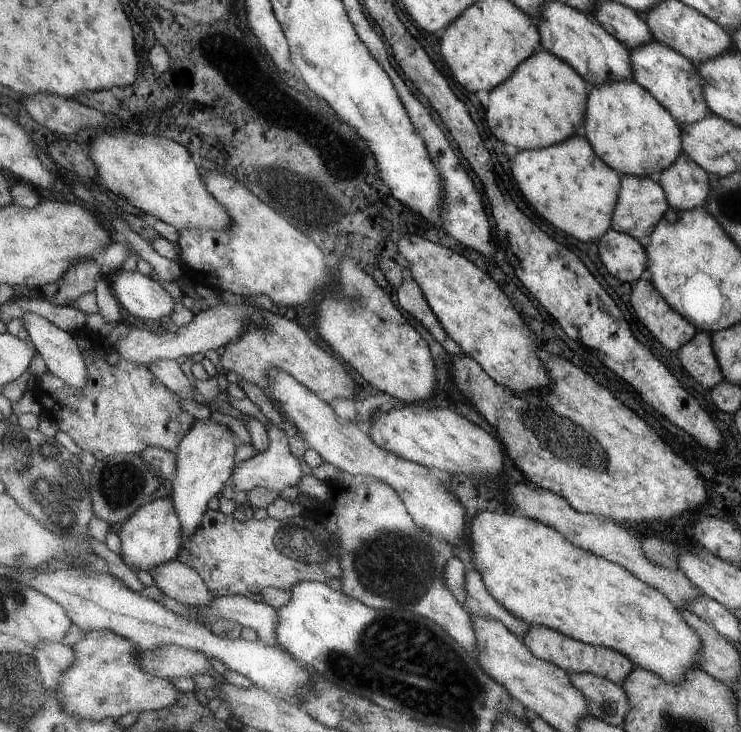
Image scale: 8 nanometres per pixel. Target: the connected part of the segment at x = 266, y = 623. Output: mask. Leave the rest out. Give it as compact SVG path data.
M234 595L226 597L214 597L210 604L204 606L192 606L192 616L186 619L194 620L198 624L206 625L206 622L214 623L221 618L239 622L243 627L250 627L256 631L258 638L264 644L275 646L276 643L276 620L278 609L256 602L251 597Z

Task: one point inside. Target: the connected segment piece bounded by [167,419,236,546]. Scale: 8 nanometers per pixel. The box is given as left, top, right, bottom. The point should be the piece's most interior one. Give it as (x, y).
(204, 460)

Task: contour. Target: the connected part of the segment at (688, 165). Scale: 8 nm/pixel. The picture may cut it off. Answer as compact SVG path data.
M683 151L672 166L658 174L656 181L665 190L669 207L678 210L706 207L712 177Z

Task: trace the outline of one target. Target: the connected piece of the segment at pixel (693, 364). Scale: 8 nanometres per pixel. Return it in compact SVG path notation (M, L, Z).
M698 330L690 343L680 348L678 358L682 366L704 388L712 390L725 379L721 366L714 356L710 333Z

